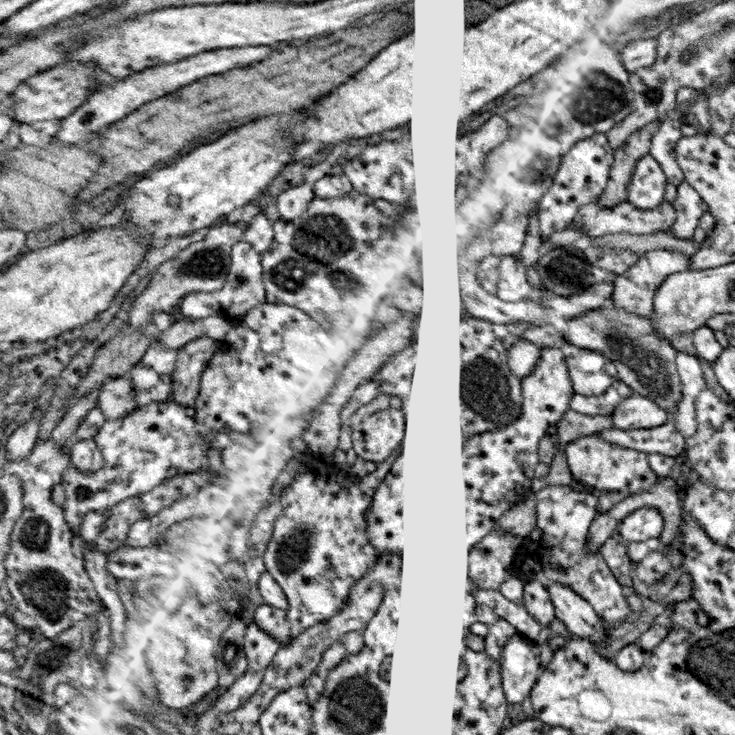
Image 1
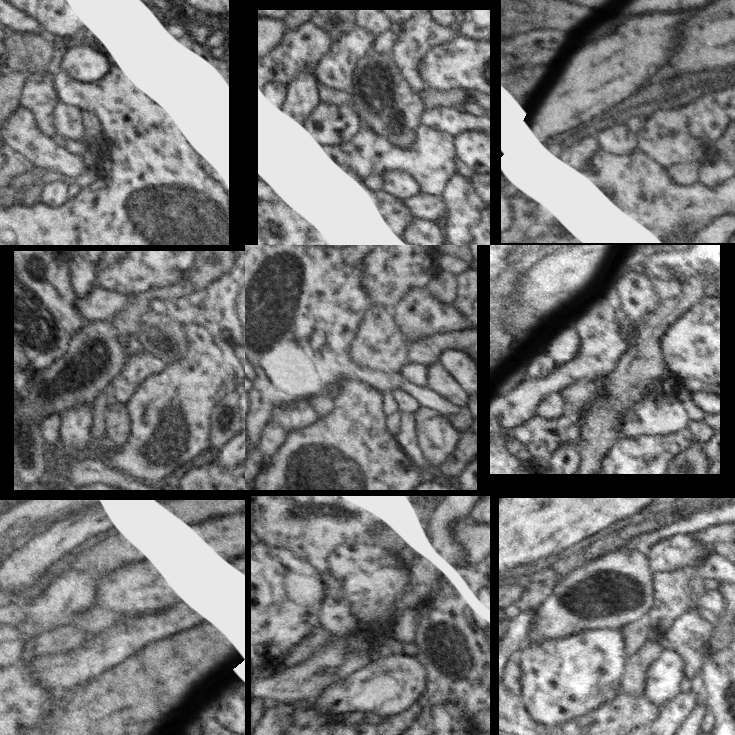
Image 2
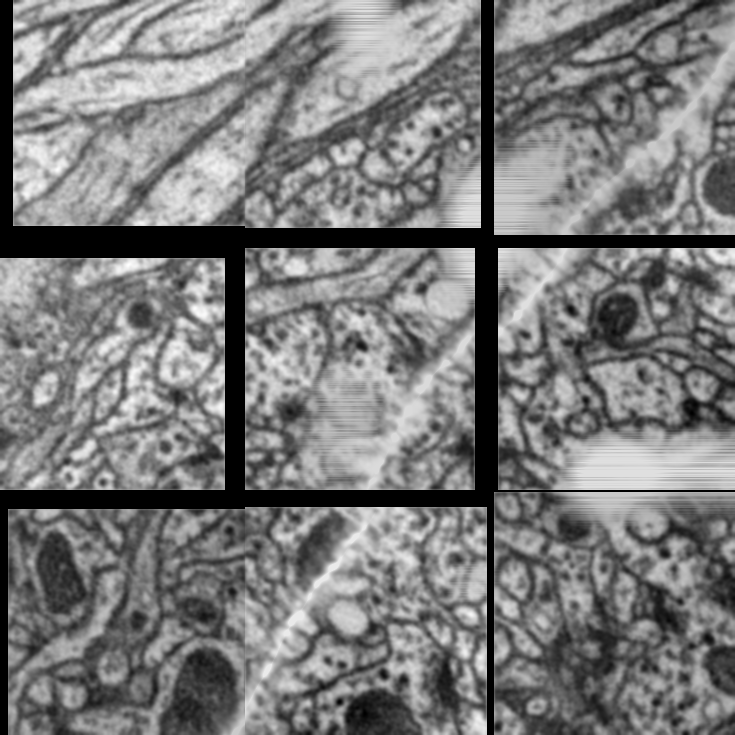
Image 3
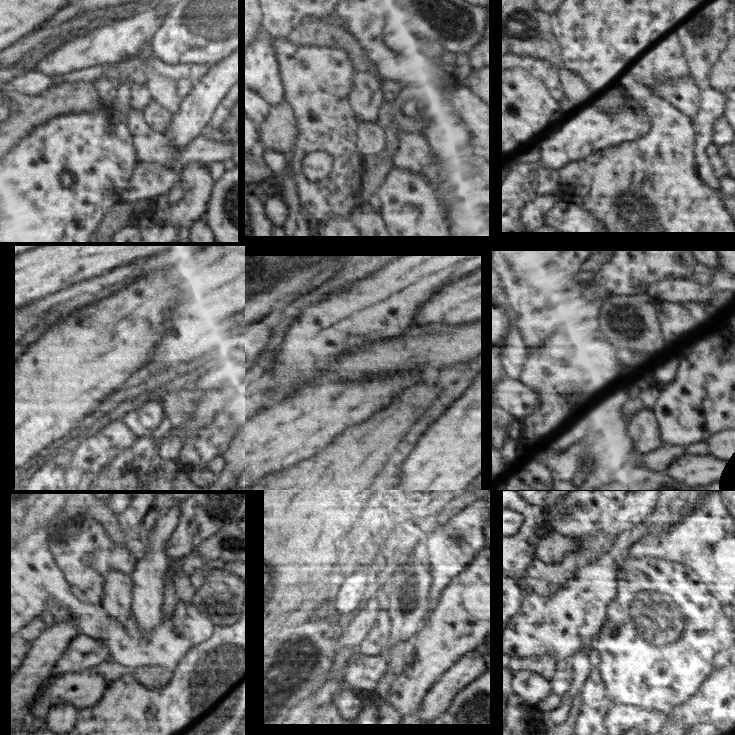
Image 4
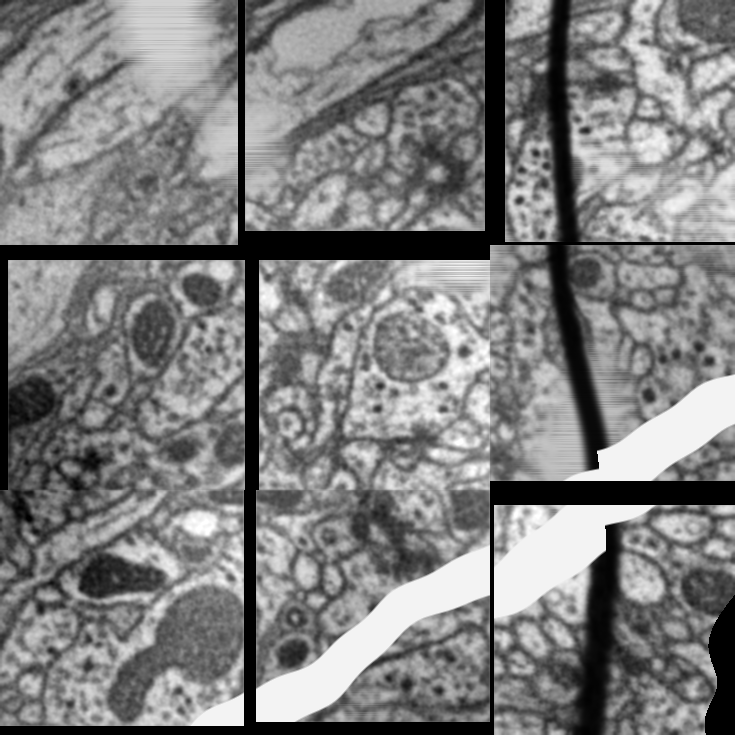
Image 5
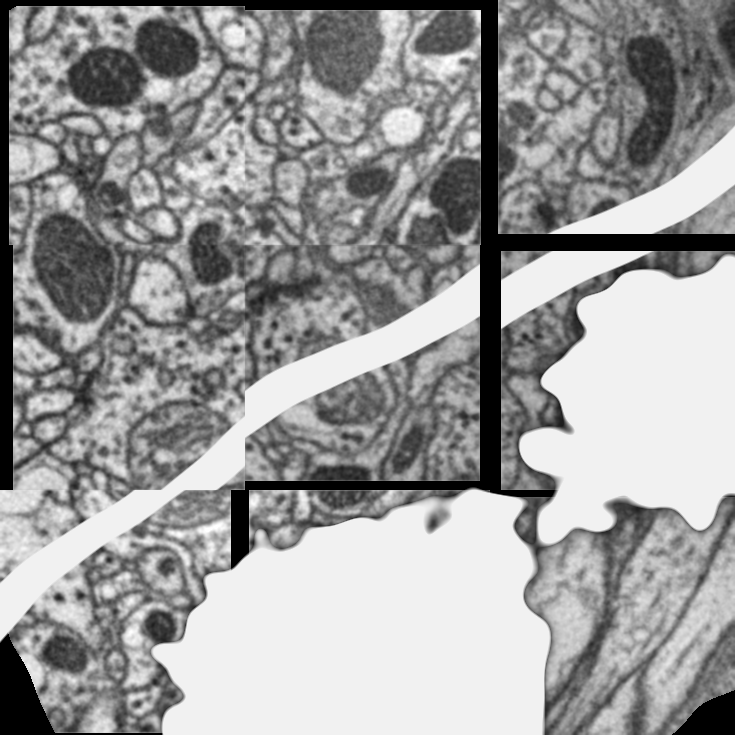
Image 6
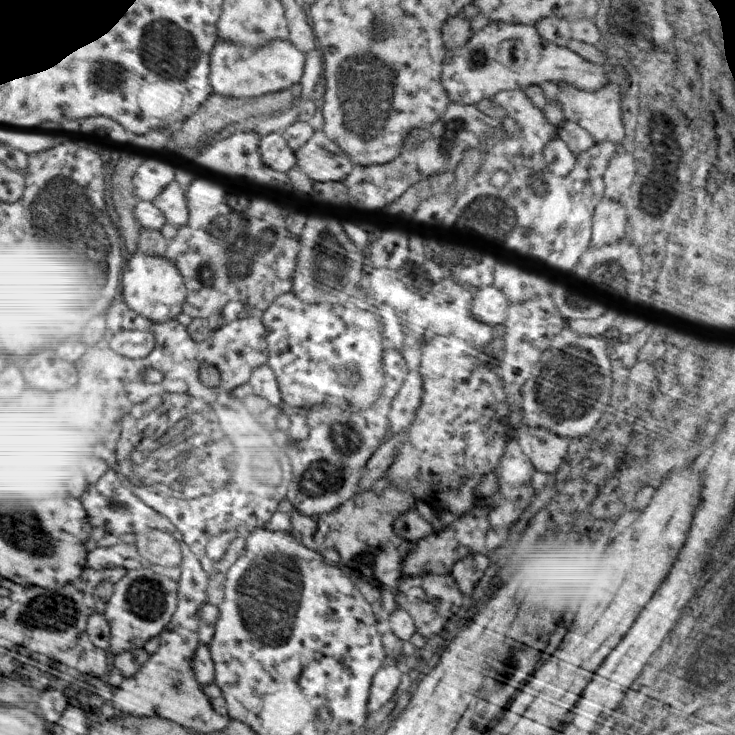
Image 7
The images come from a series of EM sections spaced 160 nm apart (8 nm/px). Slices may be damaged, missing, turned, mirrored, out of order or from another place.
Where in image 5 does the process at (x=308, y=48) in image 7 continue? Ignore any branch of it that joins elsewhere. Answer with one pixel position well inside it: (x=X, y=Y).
(x=294, y=655)

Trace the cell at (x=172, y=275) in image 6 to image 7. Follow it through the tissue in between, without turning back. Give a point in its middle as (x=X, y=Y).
(x=150, y=286)

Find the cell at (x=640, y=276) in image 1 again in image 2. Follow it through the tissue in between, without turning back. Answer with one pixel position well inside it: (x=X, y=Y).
(x=424, y=31)

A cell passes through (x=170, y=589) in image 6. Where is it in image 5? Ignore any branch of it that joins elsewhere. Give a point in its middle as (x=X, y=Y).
(x=585, y=272)

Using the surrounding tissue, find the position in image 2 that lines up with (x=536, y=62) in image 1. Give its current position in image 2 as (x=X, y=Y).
(x=540, y=545)

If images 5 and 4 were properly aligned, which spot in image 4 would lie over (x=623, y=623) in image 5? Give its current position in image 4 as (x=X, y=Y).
(x=395, y=81)

